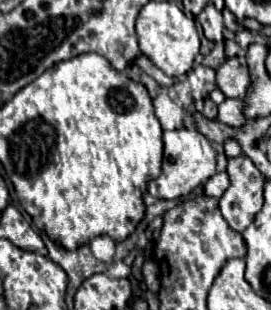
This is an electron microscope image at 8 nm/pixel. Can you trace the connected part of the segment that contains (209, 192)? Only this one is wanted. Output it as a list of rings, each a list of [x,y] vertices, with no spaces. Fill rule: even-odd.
[[[217,172],[210,177],[203,186],[204,194],[211,197],[220,198],[230,185],[230,178],[227,172]]]

